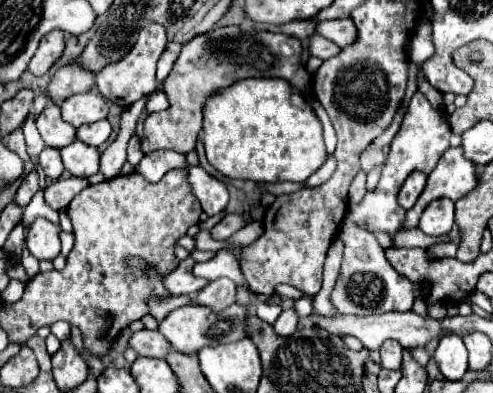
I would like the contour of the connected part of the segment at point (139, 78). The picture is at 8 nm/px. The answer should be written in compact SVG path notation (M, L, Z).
M147 24L141 32L139 38L135 42L135 46L119 60L113 64L107 64L99 74L97 74L97 88L101 92L103 98L121 104L123 108L129 108L129 104L137 102L139 98L143 98L145 94L153 92L157 88L155 82L155 66L159 56L165 52L167 48L167 34L165 34L165 26L163 24Z

